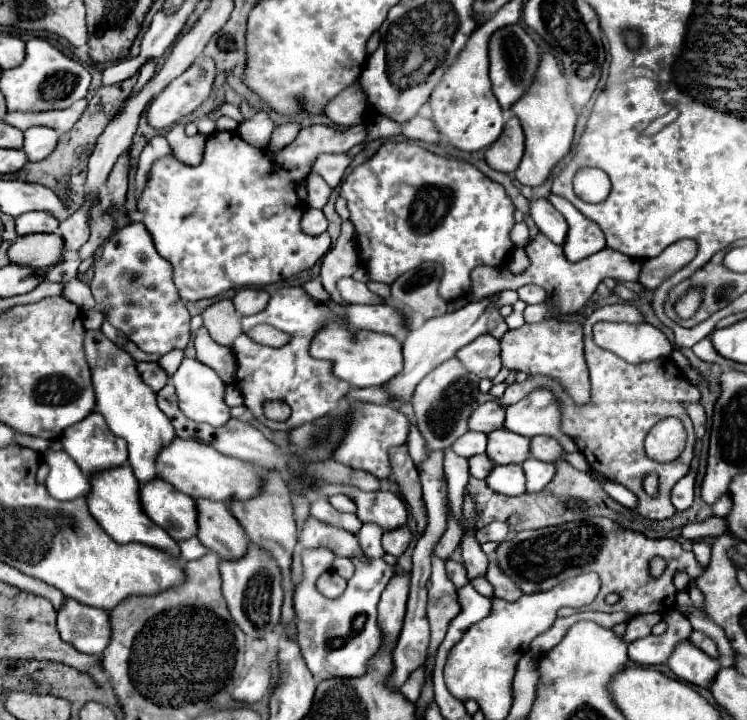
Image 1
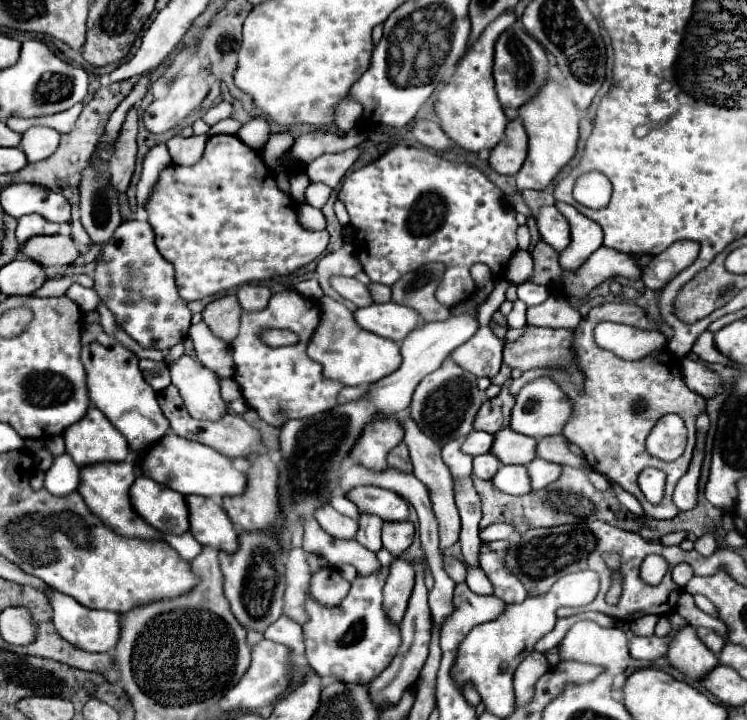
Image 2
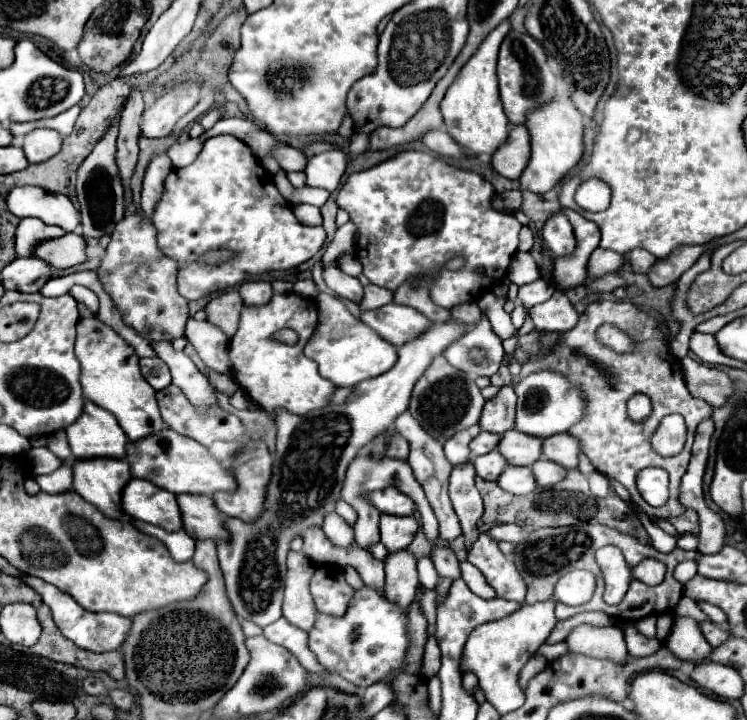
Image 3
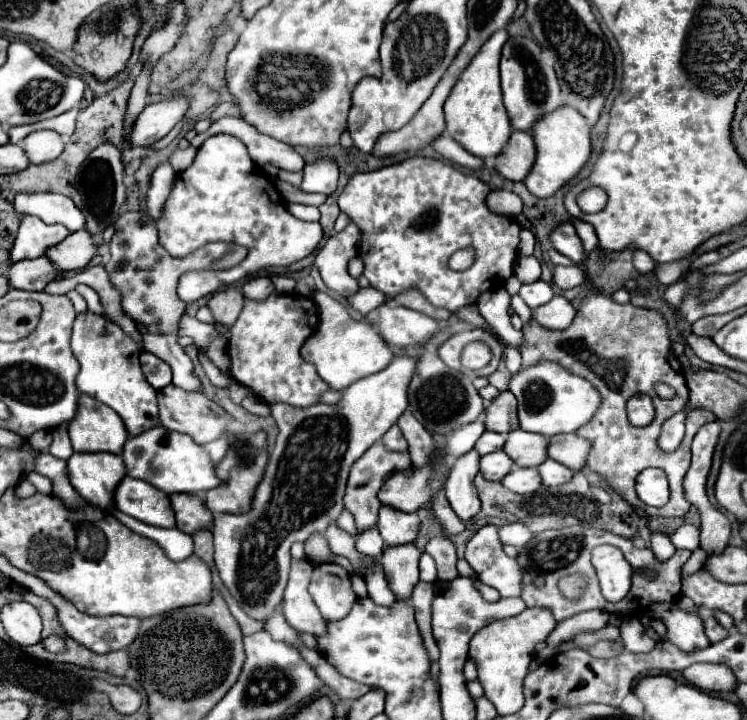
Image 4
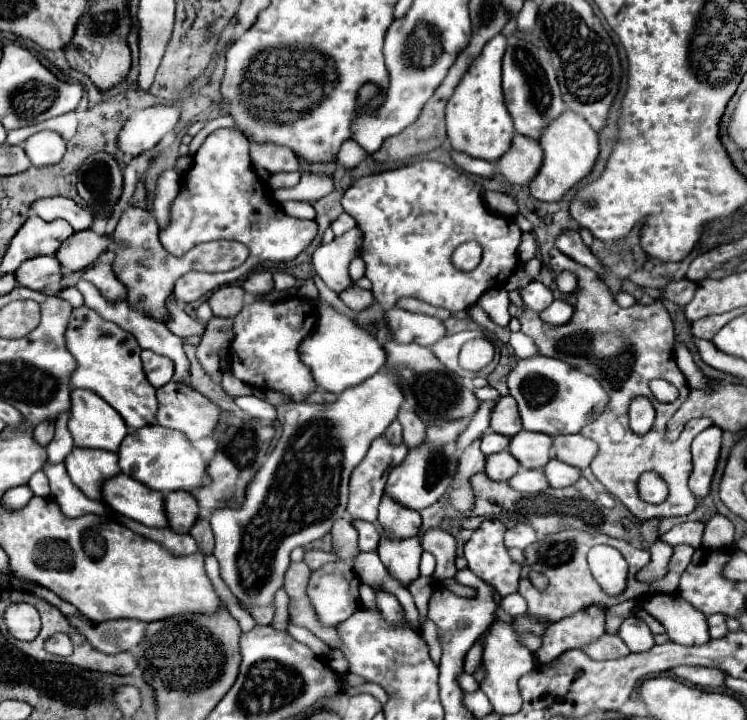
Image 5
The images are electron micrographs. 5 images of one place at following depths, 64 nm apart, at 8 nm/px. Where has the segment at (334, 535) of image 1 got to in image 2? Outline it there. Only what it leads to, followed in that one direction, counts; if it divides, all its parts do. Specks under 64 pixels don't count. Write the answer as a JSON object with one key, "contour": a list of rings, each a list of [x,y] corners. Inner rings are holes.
{"contour":[[[314,518],[304,524],[304,552],[322,554],[332,566],[352,564],[358,574],[370,574],[380,568],[380,562],[374,552],[368,552],[356,540],[338,540],[330,536]]]}

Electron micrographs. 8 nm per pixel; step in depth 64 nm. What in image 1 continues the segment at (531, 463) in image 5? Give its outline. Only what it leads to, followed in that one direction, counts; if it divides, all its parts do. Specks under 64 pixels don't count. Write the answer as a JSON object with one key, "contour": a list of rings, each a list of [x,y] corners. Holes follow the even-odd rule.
{"contour":[[[500,428],[488,434],[486,454],[494,464],[520,464],[530,454],[530,440]]]}

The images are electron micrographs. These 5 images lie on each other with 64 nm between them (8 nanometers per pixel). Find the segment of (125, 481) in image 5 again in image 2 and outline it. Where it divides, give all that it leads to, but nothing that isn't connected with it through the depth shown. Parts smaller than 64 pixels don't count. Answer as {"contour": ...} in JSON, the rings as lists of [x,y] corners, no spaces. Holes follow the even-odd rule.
{"contour":[[[138,476],[130,488],[130,498],[132,498],[134,510],[156,530],[160,530],[164,534],[174,534],[174,536],[182,536],[190,530],[188,504],[180,492],[176,492],[164,484],[158,484],[156,480],[148,480],[148,476]]]}

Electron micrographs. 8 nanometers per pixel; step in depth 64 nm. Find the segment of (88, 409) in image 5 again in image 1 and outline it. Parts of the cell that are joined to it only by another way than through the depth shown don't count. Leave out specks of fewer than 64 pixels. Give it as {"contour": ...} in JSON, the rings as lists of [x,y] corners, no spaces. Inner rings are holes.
{"contour":[[[92,412],[82,422],[66,428],[62,434],[62,446],[64,446],[64,452],[80,466],[80,470],[88,478],[98,474],[98,472],[128,464],[128,450],[126,450],[124,440],[120,440],[118,436],[112,436],[110,428],[106,426],[106,420],[98,412]]]}

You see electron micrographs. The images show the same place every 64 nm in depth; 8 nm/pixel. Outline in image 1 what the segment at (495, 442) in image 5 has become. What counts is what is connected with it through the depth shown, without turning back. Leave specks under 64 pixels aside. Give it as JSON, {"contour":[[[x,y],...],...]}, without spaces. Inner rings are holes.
{"contour":[[[466,432],[450,448],[458,456],[464,456],[464,458],[482,454],[482,452],[486,452],[486,434],[482,434],[482,432]]]}

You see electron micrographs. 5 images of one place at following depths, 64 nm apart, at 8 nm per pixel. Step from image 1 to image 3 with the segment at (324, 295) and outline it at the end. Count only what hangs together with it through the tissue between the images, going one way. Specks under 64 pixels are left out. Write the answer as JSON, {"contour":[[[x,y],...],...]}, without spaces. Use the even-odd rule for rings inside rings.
{"contour":[[[311,279],[298,280],[293,287],[293,292],[304,296],[305,298],[314,299],[319,294],[315,283]]]}

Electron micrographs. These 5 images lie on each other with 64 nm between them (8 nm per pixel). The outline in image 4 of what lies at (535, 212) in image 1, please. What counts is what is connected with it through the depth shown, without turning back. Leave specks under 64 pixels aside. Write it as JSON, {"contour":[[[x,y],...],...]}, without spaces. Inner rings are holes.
{"contour":[[[564,220],[560,222],[552,234],[550,234],[550,244],[554,250],[558,250],[560,254],[568,256],[572,262],[584,262],[586,260],[586,252],[582,250],[582,244],[580,244],[580,238],[574,230],[574,226]]]}

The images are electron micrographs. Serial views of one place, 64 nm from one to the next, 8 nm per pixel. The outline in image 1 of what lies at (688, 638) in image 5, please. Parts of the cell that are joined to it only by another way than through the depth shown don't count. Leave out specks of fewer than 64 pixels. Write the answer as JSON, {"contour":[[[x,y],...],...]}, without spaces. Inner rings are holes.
{"contour":[[[688,640],[676,646],[666,664],[676,674],[676,678],[700,688],[708,688],[714,682],[712,678],[716,678],[716,672],[720,670],[720,662],[716,658],[706,656]]]}

